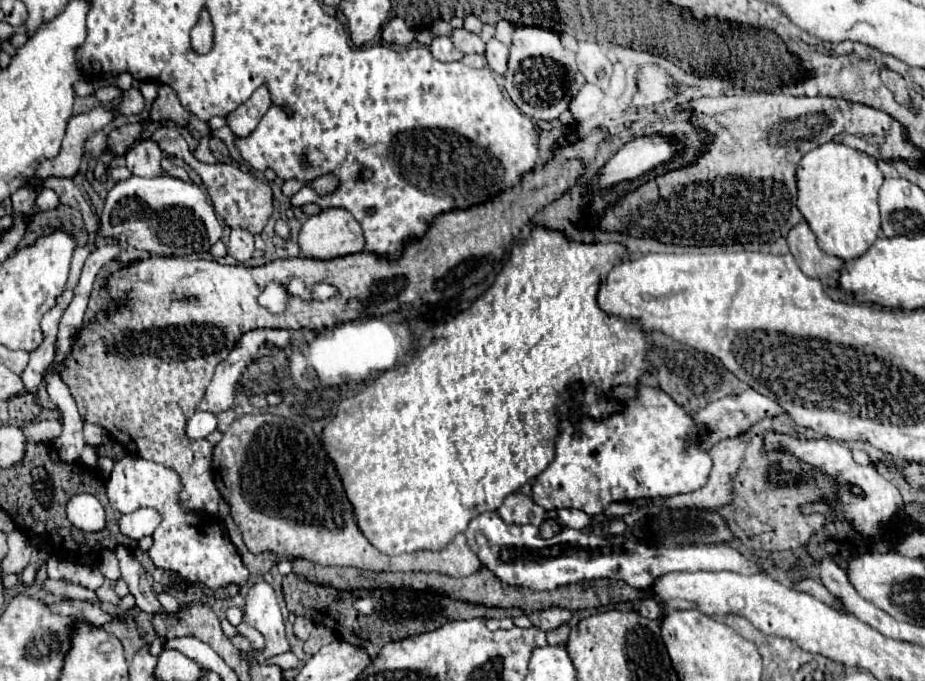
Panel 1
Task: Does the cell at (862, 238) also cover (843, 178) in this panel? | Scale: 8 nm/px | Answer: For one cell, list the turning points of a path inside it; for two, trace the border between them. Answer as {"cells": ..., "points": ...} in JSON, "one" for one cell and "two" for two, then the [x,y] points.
{"cells":"one","points":[[841,217]]}

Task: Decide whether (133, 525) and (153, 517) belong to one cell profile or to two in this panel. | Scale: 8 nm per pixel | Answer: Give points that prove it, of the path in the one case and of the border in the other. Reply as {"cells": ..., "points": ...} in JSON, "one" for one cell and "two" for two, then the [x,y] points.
{"cells":"one","points":[[143,520]]}

